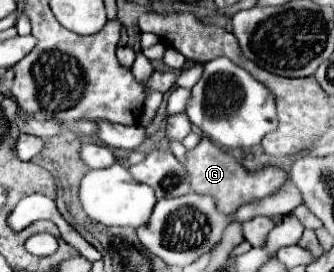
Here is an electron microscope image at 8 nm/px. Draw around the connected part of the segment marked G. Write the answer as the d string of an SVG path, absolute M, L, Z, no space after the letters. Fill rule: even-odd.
M205 137L201 139L201 143L195 149L187 151L185 167L191 175L193 191L201 193L201 195L211 195L215 199L217 209L225 215L235 213L241 205L245 205L249 201L257 201L257 199L275 195L289 179L285 169L273 167L273 165L265 165L255 171L249 171L231 153L223 151L219 145L215 145L211 139L205 139Z

